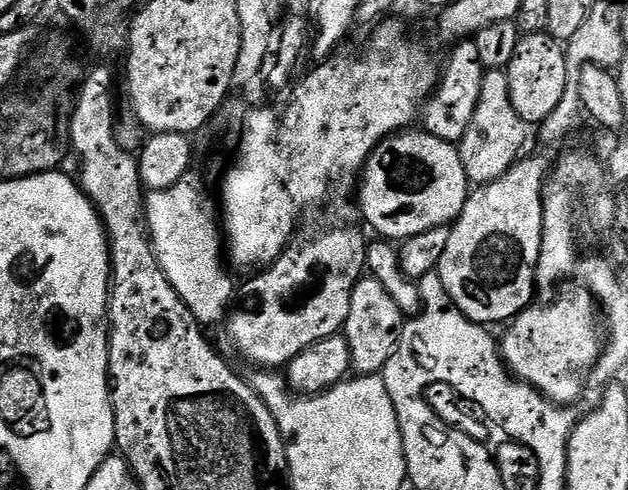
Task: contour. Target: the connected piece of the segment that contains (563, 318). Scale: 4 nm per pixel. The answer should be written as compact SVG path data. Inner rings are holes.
M578 286L574 292L567 293L554 304L539 304L526 308L504 329L505 340L503 336L499 347L505 367L524 384L530 384L534 390L543 393L547 399L562 406L576 405L576 400L581 396L581 387L585 380L587 384L587 377L603 351L603 320L599 315L597 299L588 288Z

